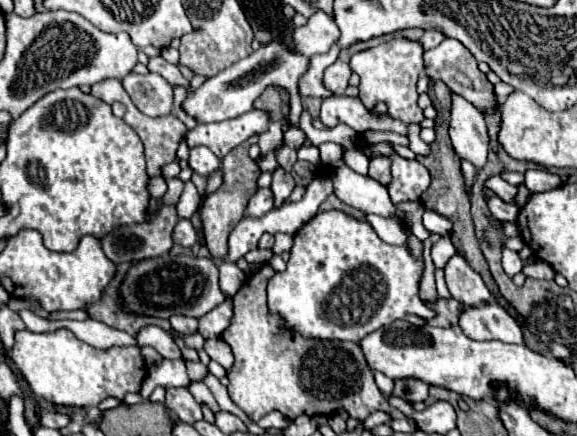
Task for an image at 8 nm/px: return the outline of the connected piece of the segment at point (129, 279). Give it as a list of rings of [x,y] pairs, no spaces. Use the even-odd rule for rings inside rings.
[[[170,254],[132,266],[124,278],[124,284],[120,286],[120,296],[126,310],[158,318],[170,318],[172,314],[200,318],[216,308],[220,302],[224,302],[224,294],[218,288],[218,268],[212,258]]]

